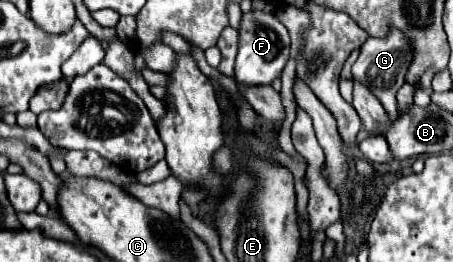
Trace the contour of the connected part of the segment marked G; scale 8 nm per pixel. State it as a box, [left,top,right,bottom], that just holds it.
[352,29,412,119]

